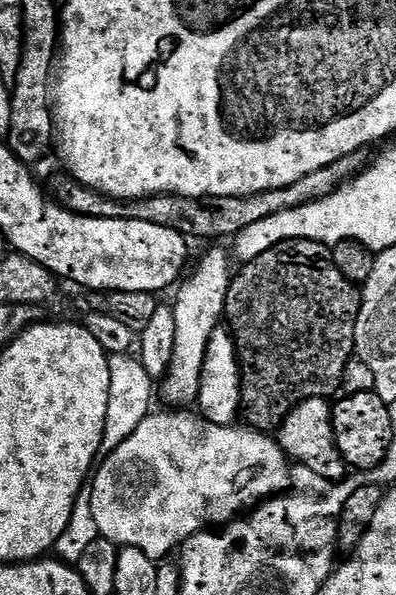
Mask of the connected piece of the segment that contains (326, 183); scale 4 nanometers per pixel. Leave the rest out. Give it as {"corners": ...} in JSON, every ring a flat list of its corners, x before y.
{"corners":[[357,150,355,154,344,156,328,168,320,168,300,180,296,184,288,184,284,188,276,188,268,192,260,192,252,196,216,196,215,198,189,198,175,194,157,194,151,198,137,198,131,202,123,202,121,198,109,198,99,190,93,190,77,182,69,173,54,174,50,178,48,190,51,195,74,214,83,214,93,218,108,220,144,220,144,224,160,224,160,228,176,228,176,232,194,238,227,238,233,240,244,228,257,224,259,220,268,220,268,216,276,216,276,212,288,212,292,208,300,208,309,202,327,198,339,186,346,185,351,178,362,173,368,165,366,150]]}

